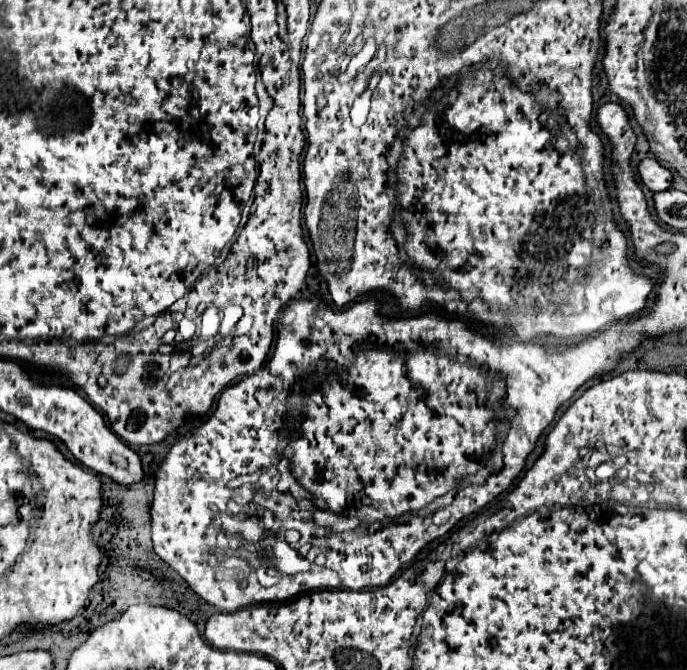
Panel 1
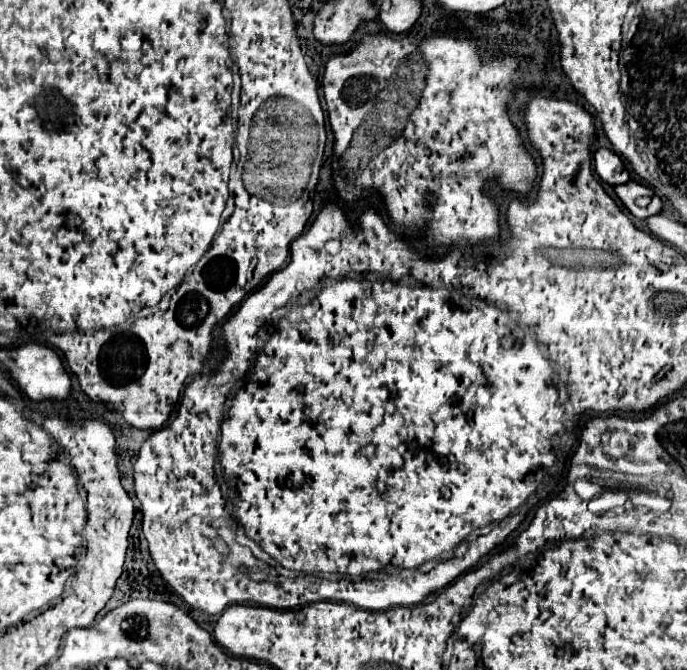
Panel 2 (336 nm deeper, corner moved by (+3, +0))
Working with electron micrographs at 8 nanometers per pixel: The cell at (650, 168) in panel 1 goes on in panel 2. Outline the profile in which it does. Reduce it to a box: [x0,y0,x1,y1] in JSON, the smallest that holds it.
[593,149,631,185]

